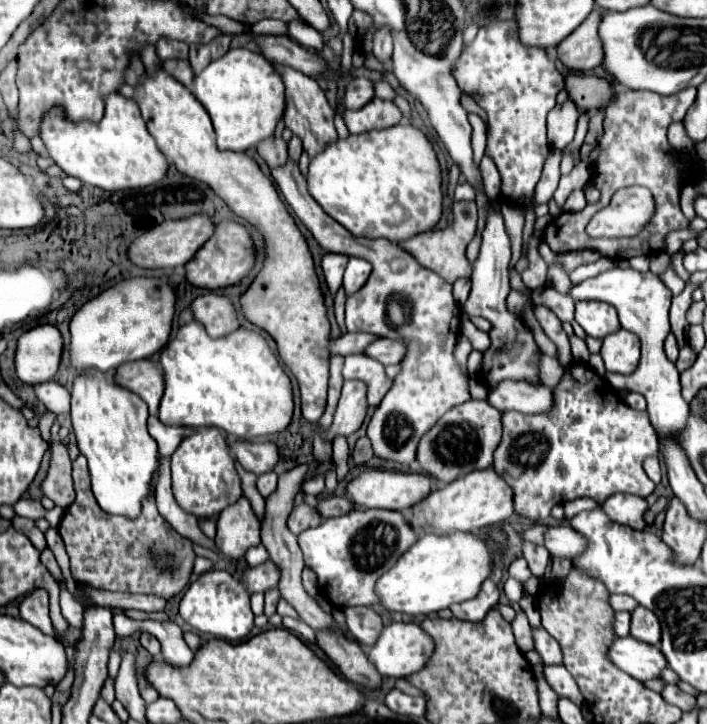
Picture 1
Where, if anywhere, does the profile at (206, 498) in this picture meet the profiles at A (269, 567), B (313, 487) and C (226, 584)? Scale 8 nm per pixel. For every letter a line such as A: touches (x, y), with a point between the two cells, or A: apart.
A: apart
B: apart
C: apart

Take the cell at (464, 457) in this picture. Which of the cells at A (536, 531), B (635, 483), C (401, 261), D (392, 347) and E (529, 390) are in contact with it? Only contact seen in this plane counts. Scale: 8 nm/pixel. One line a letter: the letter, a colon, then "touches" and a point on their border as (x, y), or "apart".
A: apart
B: touches (500, 439)
C: touches (434, 423)
D: apart
E: touches (494, 406)

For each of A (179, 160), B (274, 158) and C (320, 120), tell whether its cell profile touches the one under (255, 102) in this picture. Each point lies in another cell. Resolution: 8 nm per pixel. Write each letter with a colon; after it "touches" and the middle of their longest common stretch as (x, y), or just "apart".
A: touches (213, 126)
B: touches (263, 140)
C: touches (284, 88)

